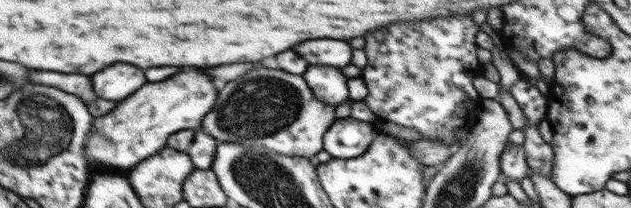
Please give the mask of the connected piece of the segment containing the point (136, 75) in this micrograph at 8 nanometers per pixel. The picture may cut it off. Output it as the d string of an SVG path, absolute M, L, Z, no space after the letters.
M129 63L105 67L105 71L97 71L97 75L93 75L91 81L95 95L111 101L121 101L135 93L143 83L147 83L143 69L133 67Z

